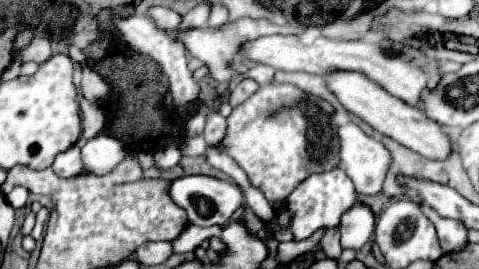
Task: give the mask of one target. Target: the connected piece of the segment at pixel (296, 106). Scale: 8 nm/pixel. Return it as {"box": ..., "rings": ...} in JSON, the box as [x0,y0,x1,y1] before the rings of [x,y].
{"box":[224,84,340,210],"rings":[[[292,84],[260,88],[228,116],[224,152],[246,172],[250,184],[264,194],[274,210],[284,206],[284,198],[308,178],[308,174],[334,170],[340,162],[340,138],[332,126],[334,108],[326,100],[312,96]]]}

